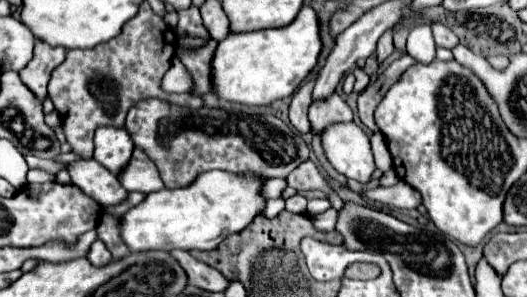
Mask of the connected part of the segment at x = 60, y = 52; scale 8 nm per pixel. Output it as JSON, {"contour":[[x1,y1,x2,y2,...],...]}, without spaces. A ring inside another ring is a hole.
{"contour":[[36,41,32,61,20,71,22,83,38,97,38,101,46,99,46,85,50,81,52,71,64,61,64,47,46,47,46,43]]}

